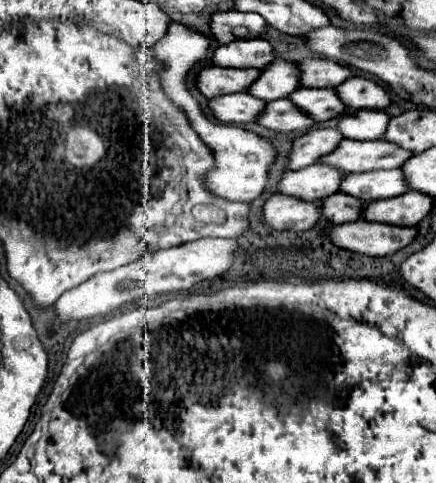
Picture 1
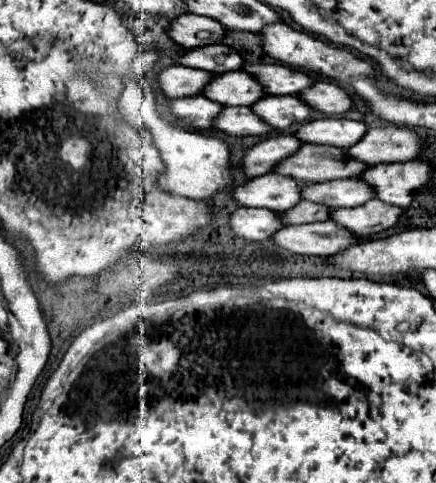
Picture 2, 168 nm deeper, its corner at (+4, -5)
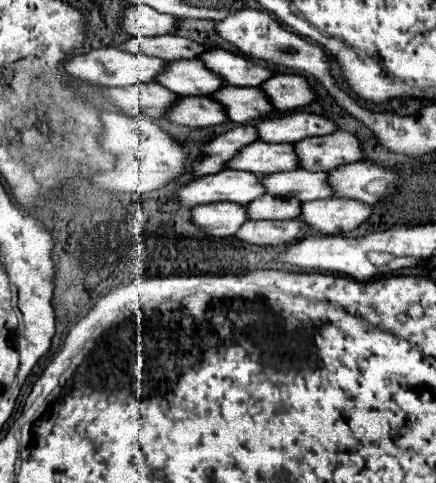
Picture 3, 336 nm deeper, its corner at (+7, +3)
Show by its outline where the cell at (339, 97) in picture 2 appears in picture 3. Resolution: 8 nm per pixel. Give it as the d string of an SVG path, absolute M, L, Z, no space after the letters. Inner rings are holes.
M277 74L261 88L279 112L291 112L317 100L317 92L301 74Z

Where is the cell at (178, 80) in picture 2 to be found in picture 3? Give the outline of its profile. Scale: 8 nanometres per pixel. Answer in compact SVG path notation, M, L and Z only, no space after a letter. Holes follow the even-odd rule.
M99 48L99 50L91 50L87 54L75 56L65 64L65 70L75 76L81 78L85 82L91 84L101 84L101 86L117 86L117 88L125 88L125 86L133 86L139 82L155 82L157 76L161 74L161 68L165 68L165 60L155 58L155 56L141 56L141 54L131 54L119 48Z

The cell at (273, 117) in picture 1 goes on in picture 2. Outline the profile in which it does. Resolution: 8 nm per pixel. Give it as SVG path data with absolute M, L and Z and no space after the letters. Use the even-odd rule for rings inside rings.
M222 108L212 122L212 128L230 136L262 136L270 132L268 124L260 124L250 108Z

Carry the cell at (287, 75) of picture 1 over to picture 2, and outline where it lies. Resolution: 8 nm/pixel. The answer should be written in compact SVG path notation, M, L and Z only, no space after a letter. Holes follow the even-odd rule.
M244 70L216 74L200 94L222 106L250 106L264 96L260 84L256 84Z

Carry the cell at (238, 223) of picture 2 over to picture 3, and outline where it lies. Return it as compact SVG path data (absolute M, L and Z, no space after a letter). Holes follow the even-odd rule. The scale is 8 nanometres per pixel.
M217 202L193 208L193 224L209 236L233 236L249 220L243 204Z

